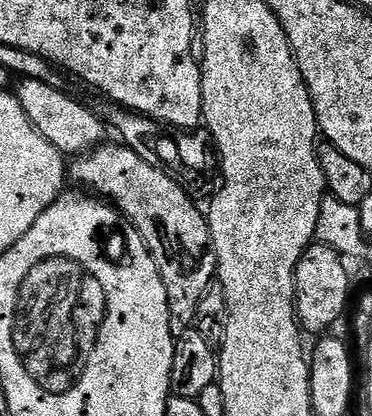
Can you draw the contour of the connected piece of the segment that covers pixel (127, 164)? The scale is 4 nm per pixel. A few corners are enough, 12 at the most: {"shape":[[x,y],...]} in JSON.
{"shape":[[101,145],[70,167],[140,234],[170,333],[218,275],[205,212],[163,167]]}

